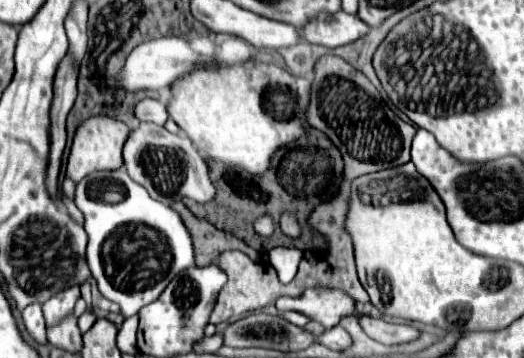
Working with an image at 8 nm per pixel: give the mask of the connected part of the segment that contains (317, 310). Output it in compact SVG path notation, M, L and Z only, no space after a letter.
M306 289L298 297L280 297L274 301L280 313L298 311L314 321L320 321L324 329L340 323L340 319L350 317L356 309L356 301L340 289Z

